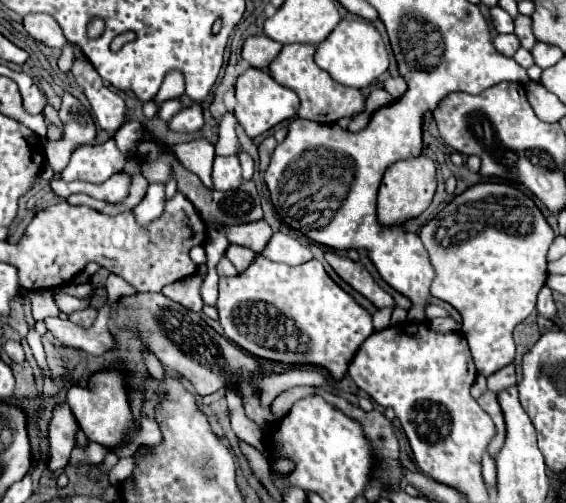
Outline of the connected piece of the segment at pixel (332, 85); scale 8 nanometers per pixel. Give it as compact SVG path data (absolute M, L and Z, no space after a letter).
M284 45L280 55L268 67L274 81L292 89L300 97L298 117L318 121L318 123L336 123L342 117L350 117L354 113L364 111L366 97L358 89L348 89L328 77L316 63L314 63L314 47L312 45Z

